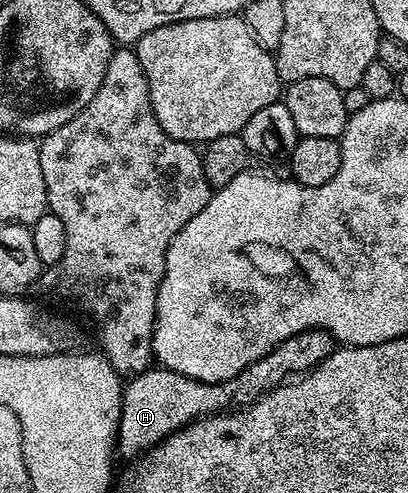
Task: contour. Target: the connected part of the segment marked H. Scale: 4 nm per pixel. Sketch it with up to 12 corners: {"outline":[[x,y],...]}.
{"outline":[[315,327],[224,383],[159,365],[123,384],[119,454],[243,409],[337,346]]}

